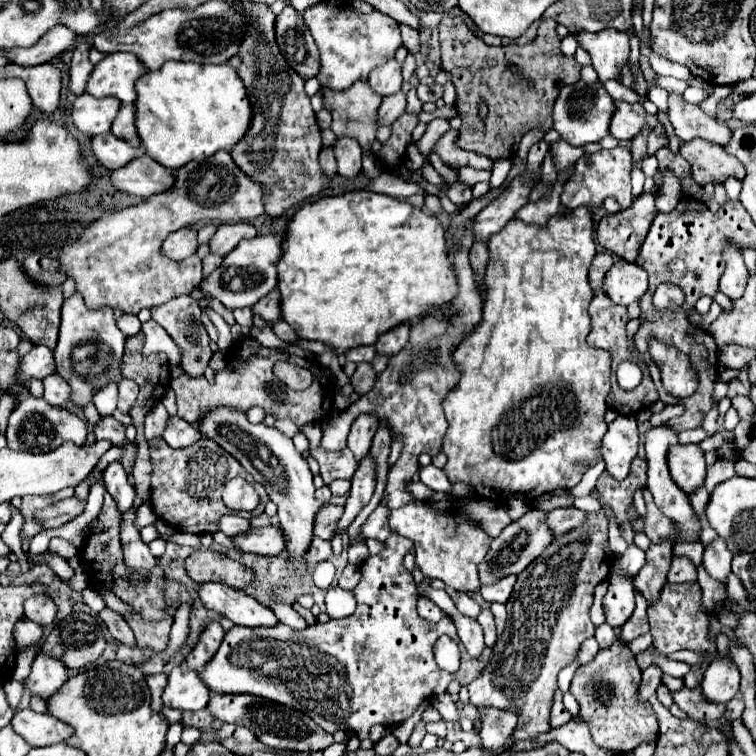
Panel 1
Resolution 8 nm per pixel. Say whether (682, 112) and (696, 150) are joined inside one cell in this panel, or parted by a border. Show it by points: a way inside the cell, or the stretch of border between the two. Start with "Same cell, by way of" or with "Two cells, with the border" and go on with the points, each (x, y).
Two cells, with the border (682, 143), (691, 142), (695, 139), (704, 139), (705, 141), (717, 145), (725, 146)

